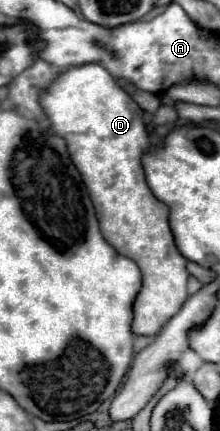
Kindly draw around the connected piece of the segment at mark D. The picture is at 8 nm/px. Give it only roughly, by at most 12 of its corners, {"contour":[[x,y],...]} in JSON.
{"contour":[[99,63],[39,97],[103,237],[143,287],[133,333],[187,299],[169,209],[149,189],[143,109]]}

